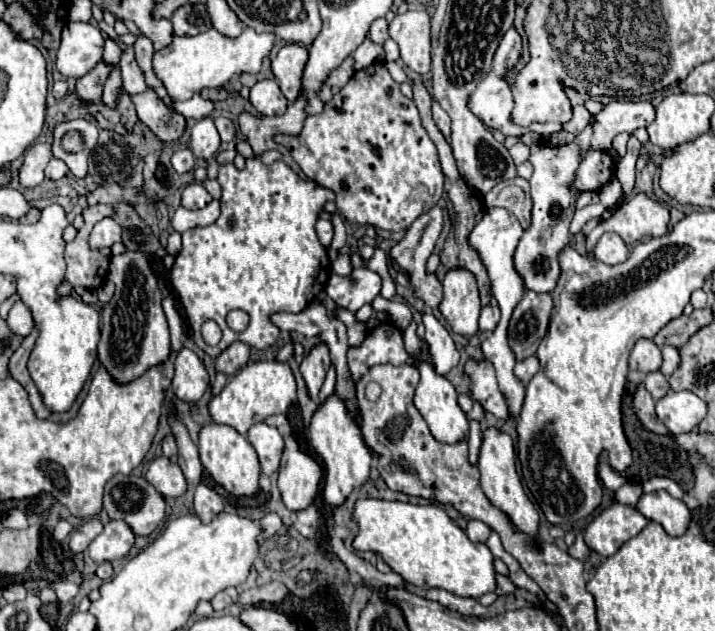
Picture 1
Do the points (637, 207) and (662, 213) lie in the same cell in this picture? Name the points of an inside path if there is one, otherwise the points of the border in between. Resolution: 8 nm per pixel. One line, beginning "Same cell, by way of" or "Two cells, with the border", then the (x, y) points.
Same cell, by way of (649, 207)

